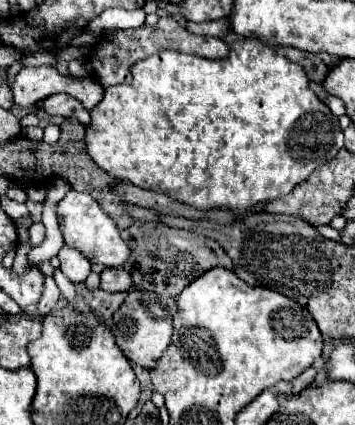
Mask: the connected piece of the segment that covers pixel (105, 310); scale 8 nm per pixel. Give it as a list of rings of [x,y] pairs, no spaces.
[[[85,288],[85,298],[89,302],[89,308],[95,310],[97,314],[101,314],[101,318],[109,320],[123,304],[127,292],[117,292],[117,294],[111,294],[111,292],[103,292],[103,290],[87,290]]]

